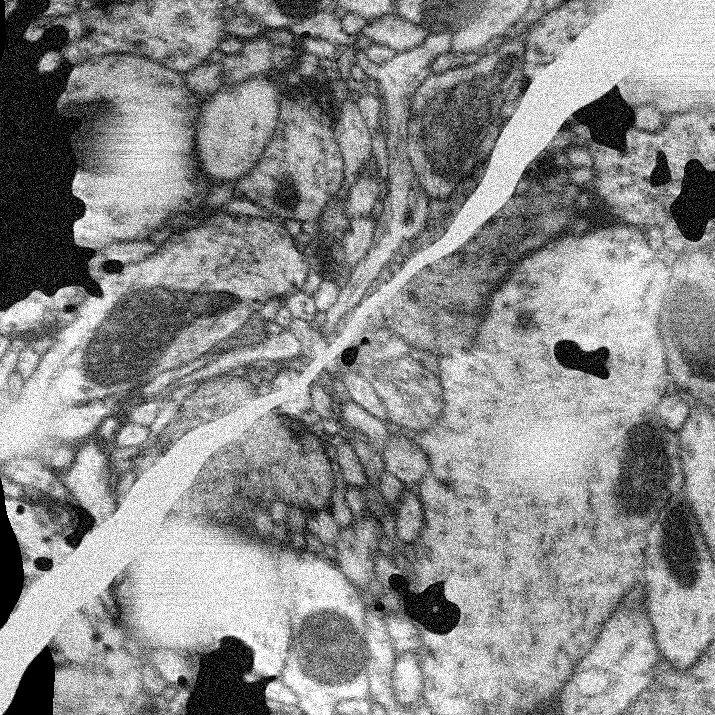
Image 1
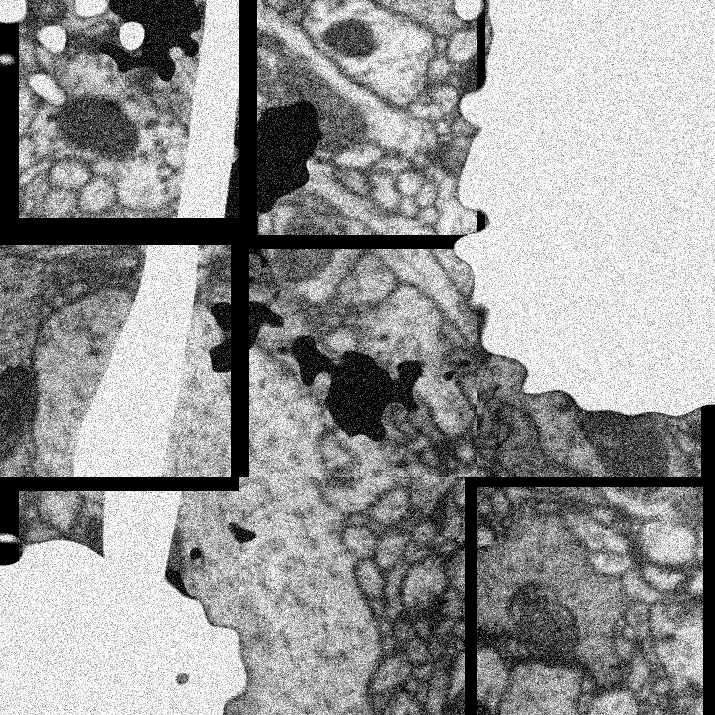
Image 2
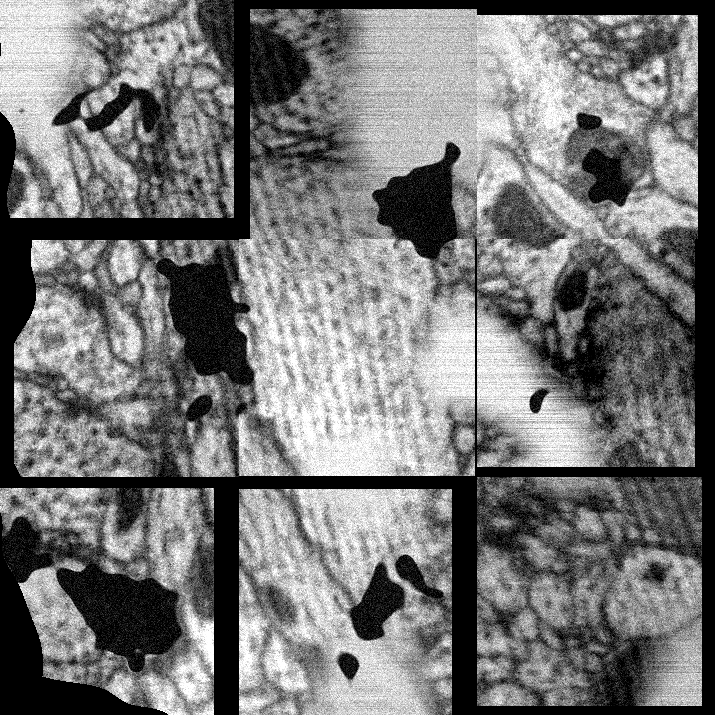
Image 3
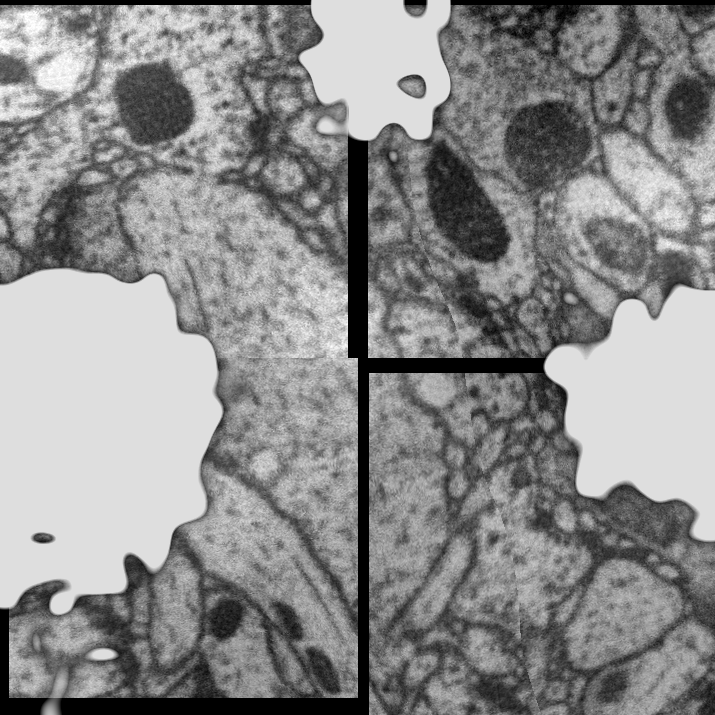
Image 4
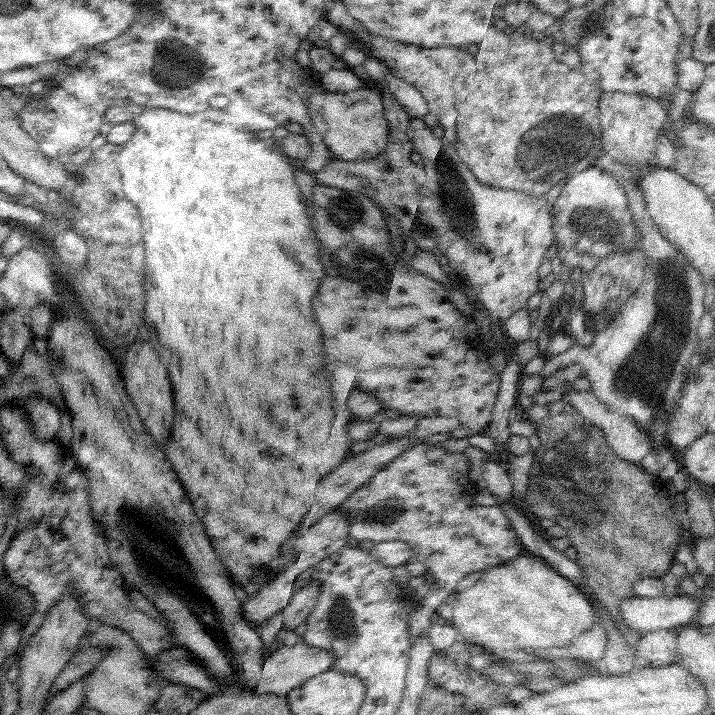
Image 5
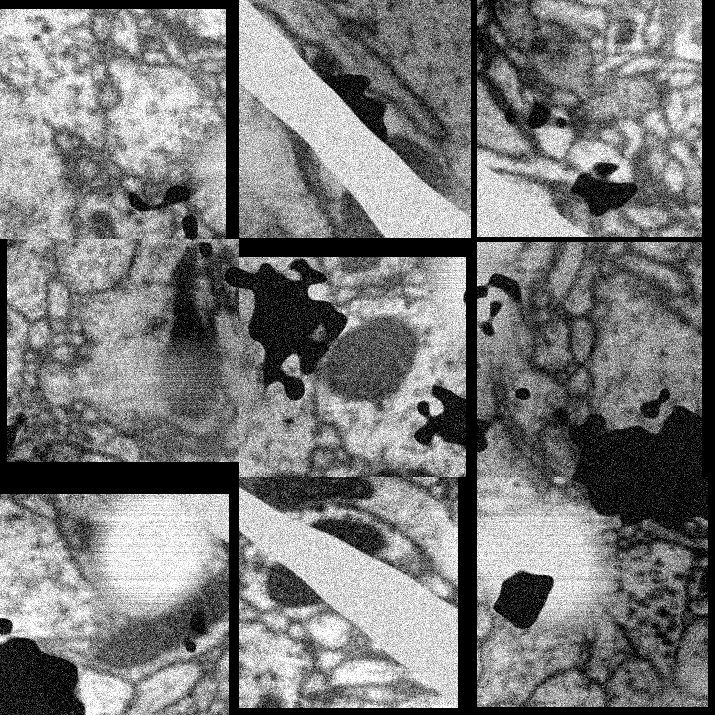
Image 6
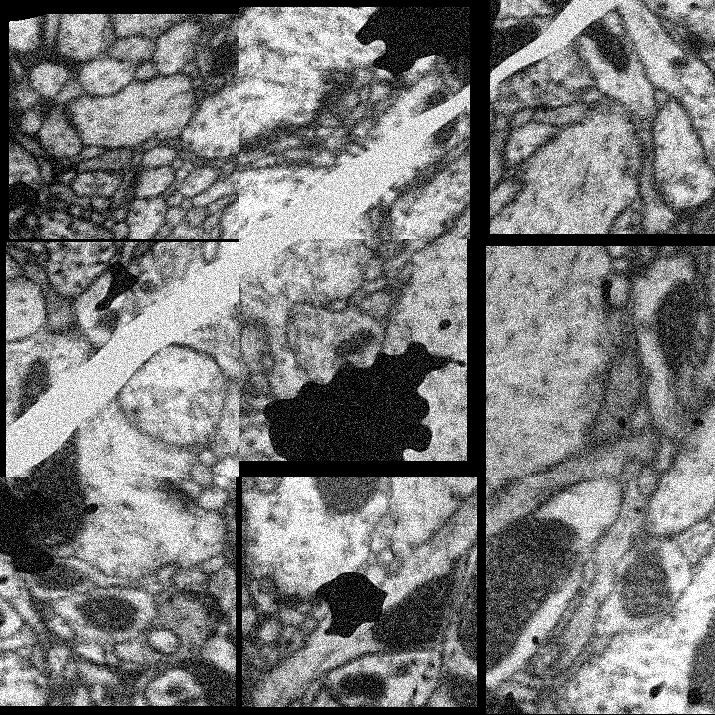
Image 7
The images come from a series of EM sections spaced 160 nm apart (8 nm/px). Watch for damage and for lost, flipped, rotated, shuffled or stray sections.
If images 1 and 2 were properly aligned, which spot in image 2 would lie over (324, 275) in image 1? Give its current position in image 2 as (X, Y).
(476, 372)

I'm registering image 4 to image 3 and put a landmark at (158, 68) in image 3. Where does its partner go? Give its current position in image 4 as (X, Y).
(64, 148)

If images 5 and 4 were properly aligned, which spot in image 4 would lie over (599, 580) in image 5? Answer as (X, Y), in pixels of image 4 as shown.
(675, 570)

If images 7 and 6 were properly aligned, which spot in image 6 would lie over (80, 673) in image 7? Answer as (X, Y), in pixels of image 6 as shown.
(617, 90)

